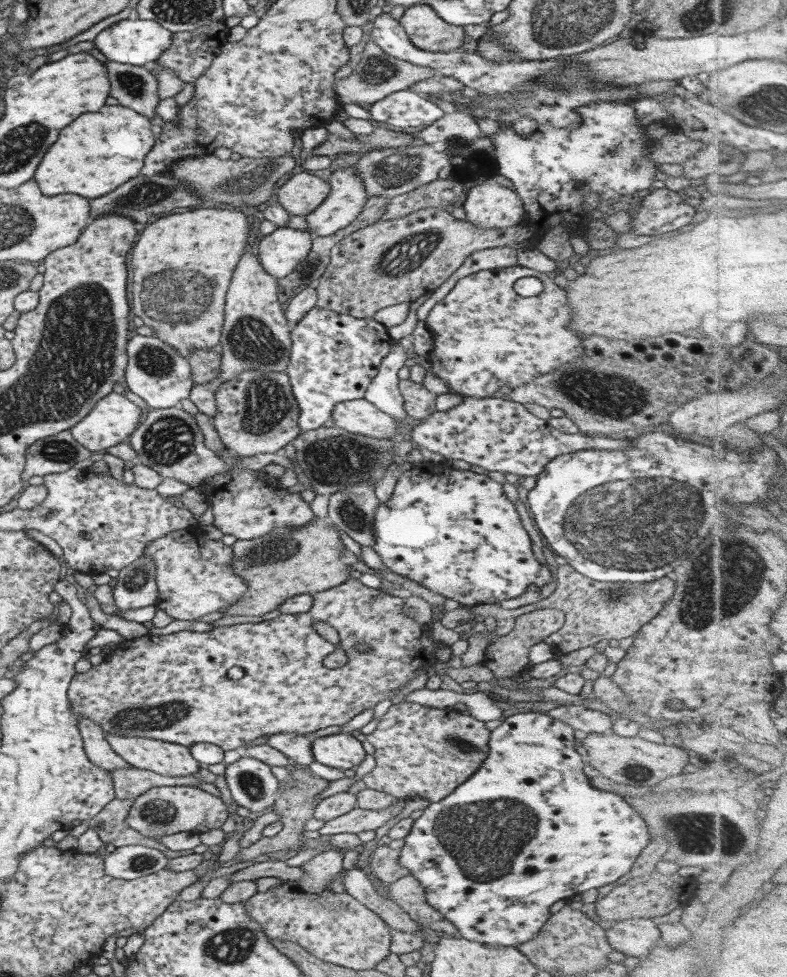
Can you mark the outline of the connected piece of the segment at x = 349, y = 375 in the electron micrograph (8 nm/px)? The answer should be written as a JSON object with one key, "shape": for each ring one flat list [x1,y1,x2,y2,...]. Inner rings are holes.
{"shape":[[317,306,294,325,290,362,285,372,301,408,297,419,302,431,316,430,326,424,339,402,365,398,368,385,394,342,387,328,373,318,354,318]]}

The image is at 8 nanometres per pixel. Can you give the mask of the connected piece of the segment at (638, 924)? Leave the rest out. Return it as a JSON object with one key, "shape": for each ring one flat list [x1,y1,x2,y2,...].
{"shape":[[628,918,613,922,605,931,607,941,614,950,628,957,644,957,657,945,660,931,650,918]]}

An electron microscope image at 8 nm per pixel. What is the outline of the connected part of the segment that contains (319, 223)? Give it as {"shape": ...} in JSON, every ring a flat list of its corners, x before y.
{"shape":[[355,165,339,168,329,178,330,192,322,205,306,216,312,237,330,236,352,224,368,202]]}

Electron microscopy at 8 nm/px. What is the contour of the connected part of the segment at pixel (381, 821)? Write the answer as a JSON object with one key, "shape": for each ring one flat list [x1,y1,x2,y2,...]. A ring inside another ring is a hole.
{"shape":[[405,799,394,801,393,805,382,810,366,810,356,807,354,810,338,816,329,822,326,822,323,828,320,828,320,835,332,836,334,834,351,833,358,835,360,832,376,831,387,822,394,821,400,816,404,808]]}

